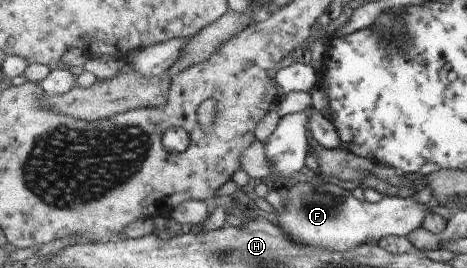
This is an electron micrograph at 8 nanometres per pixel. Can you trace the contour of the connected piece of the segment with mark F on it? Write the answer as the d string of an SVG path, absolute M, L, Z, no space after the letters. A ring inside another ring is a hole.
M315 178L311 183L296 183L282 190L286 211L279 214L277 221L292 240L304 246L319 246L330 250L345 251L367 242L377 242L385 236L408 236L424 225L431 206L446 204L437 200L419 203L412 194L402 193L379 202L361 203L350 192L351 187L338 180Z

